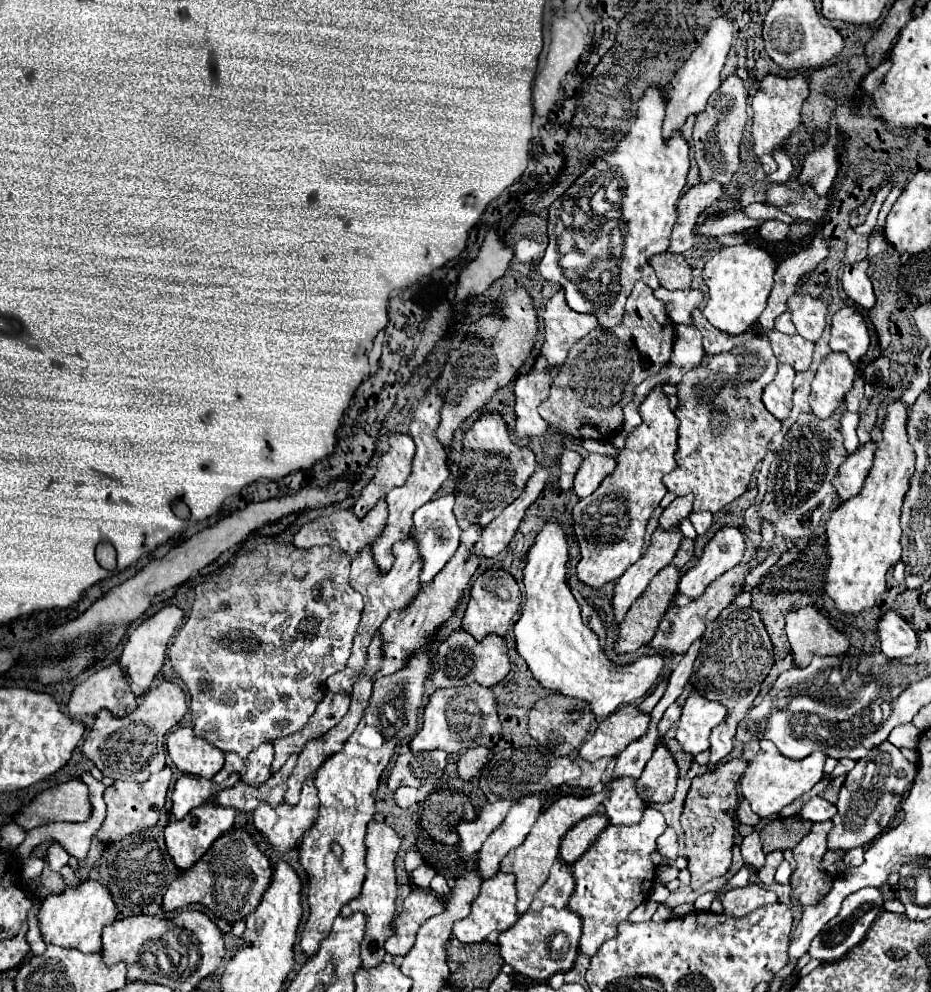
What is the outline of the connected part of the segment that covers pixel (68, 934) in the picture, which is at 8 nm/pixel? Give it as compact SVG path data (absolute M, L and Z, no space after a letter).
M94 879L80 881L78 887L66 887L60 895L48 895L40 905L40 925L46 943L60 947L76 947L84 953L98 953L102 949L102 929L116 921L116 903L102 883Z

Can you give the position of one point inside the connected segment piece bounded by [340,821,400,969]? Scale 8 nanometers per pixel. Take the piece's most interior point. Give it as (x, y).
(376, 901)

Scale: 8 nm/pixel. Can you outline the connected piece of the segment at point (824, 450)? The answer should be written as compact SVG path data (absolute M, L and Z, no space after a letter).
M844 401L828 419L818 419L814 413L800 413L798 421L784 435L782 447L770 465L766 495L758 507L758 519L762 523L772 523L776 529L772 543L766 549L766 557L770 557L786 539L808 537L818 527L822 519L804 519L804 513L826 513L836 501L832 479L848 455L840 431L840 419L844 413Z

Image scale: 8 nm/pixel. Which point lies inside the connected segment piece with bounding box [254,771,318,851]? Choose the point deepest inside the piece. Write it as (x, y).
(283, 826)

